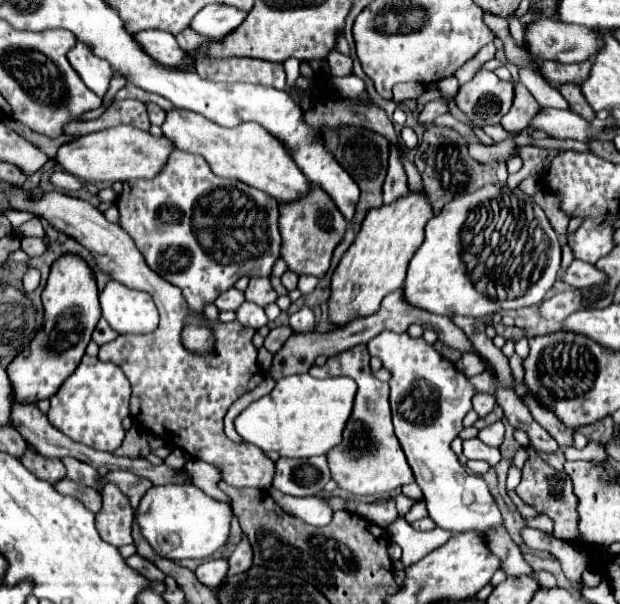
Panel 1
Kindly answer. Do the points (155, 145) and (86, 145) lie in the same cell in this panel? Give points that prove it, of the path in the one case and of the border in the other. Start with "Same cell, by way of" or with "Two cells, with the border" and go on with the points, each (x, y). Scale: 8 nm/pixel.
Same cell, by way of (120, 136)

